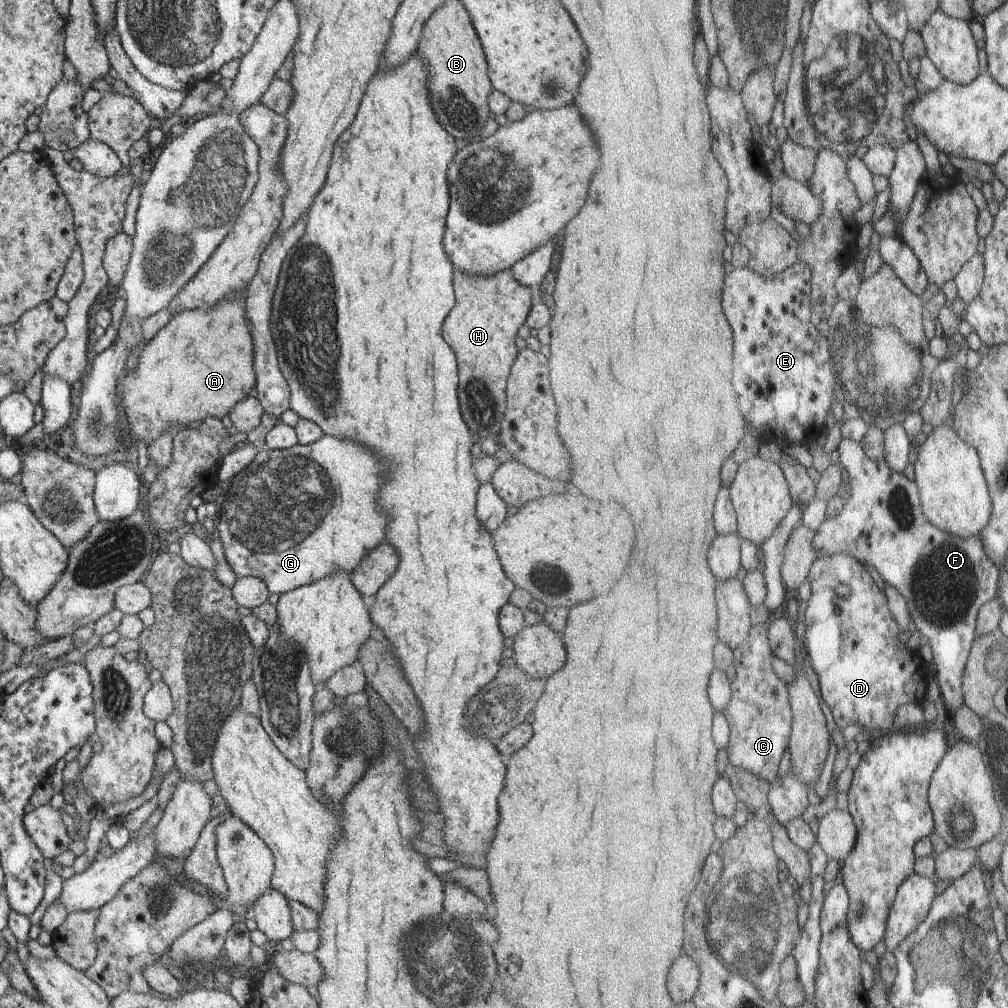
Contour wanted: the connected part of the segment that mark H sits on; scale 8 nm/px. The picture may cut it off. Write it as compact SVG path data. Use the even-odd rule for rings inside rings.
M510 270L490 277L456 274L456 306L444 322L444 340L458 360L458 398L472 436L496 438L508 406L507 380L519 353L516 337L532 308L532 290L514 280Z

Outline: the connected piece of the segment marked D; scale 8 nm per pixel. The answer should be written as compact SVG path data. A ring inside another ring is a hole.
M846 553L822 557L814 565L809 581L812 584L812 597L806 612L808 631L804 644L812 666L819 675L824 699L832 708L838 726L841 730L852 725L870 730L898 730L897 714L900 708L908 703L923 705L927 700L928 681L934 674L934 666L920 651L906 646L905 633L900 622L894 618L888 594L878 586L876 578L859 558ZM842 584L850 587L849 598L842 598L838 594Z

